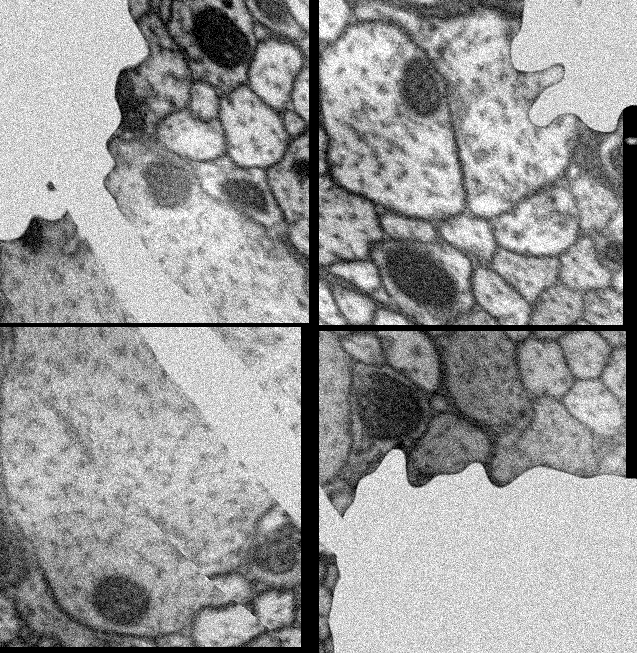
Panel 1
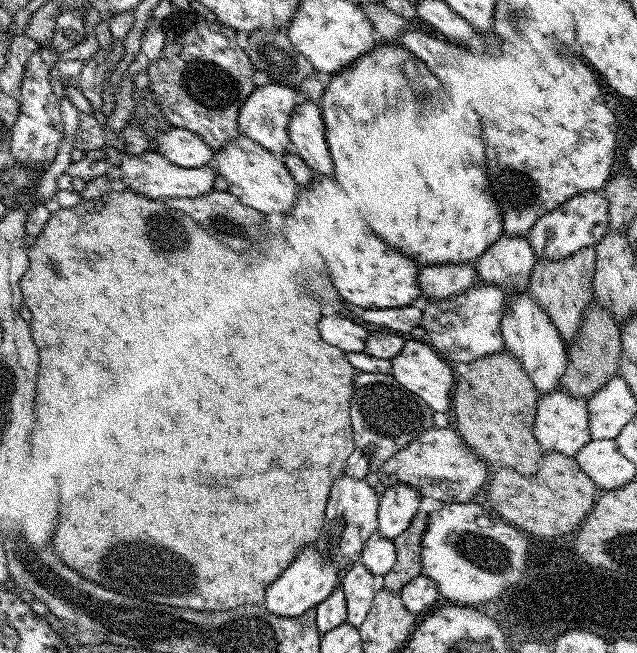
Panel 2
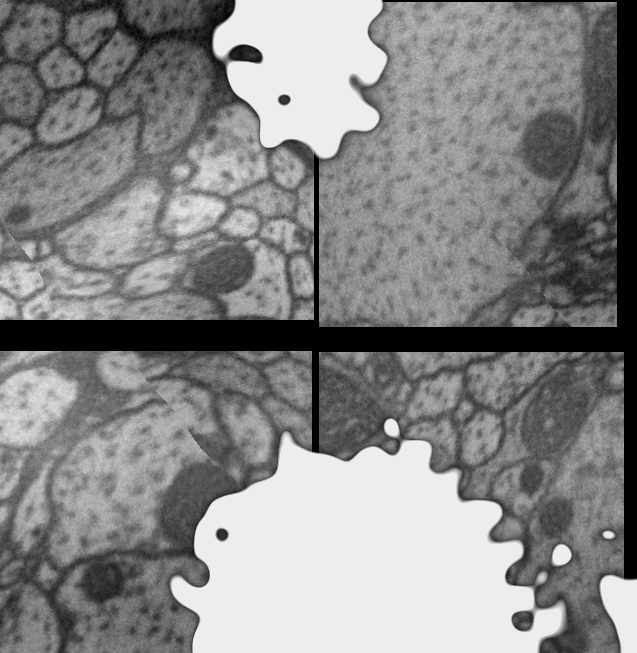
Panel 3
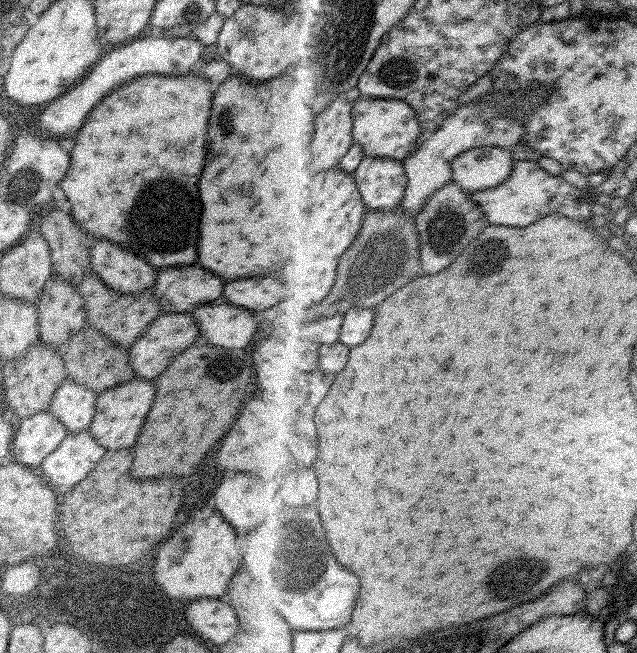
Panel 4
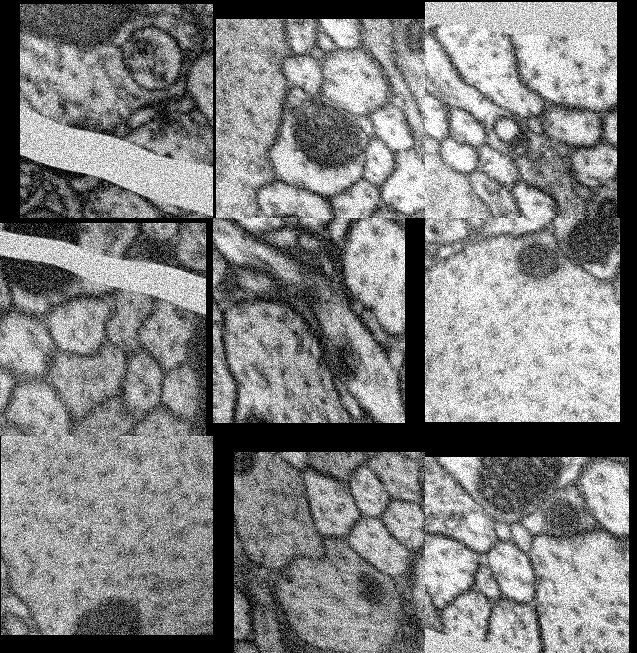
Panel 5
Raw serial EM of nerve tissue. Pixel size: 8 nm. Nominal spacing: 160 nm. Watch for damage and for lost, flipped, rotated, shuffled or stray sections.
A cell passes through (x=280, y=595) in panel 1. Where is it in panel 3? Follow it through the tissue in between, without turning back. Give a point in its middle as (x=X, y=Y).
(x=303, y=278)

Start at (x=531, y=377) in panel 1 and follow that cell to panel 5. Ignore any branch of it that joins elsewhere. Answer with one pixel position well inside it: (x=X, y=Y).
(x=332, y=503)

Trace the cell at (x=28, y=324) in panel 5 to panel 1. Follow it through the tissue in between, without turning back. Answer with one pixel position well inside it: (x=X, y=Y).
(x=472, y=236)

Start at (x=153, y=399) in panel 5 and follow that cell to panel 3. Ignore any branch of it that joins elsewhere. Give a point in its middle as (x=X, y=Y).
(x=295, y=383)

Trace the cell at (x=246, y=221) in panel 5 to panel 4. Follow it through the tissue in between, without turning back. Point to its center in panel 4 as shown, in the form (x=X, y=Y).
(x=181, y=1)

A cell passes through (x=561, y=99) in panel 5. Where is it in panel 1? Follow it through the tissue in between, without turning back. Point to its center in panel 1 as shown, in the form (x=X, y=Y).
(x=391, y=141)

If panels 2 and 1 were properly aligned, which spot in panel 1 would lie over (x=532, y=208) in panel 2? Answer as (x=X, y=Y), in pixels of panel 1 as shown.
(x=490, y=207)

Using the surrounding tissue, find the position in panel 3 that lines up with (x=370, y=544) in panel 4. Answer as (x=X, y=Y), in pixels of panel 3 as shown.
(x=493, y=30)

